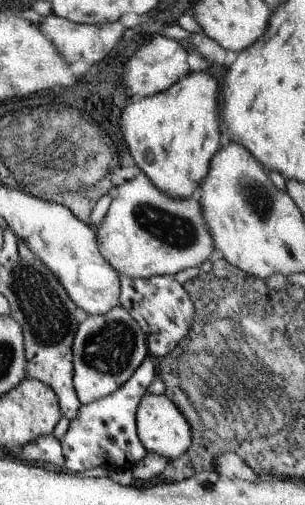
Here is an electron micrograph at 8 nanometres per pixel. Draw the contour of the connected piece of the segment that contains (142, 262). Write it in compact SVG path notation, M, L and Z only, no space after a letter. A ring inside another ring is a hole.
M141 173L117 186L117 196L96 229L96 240L99 253L117 274L137 279L154 275L173 277L186 268L198 269L213 251L197 198L167 198Z

